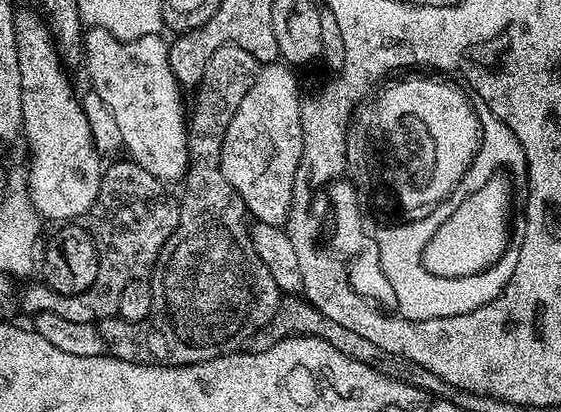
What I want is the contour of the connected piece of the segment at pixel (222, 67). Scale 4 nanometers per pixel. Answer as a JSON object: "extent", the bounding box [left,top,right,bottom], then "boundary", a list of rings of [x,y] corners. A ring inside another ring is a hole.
{"extent":[187,46,258,138],"boundary":[[[219,46],[219,50],[215,50],[215,54],[211,54],[211,58],[205,63],[205,73],[195,89],[197,97],[187,116],[189,138],[225,138],[224,134],[219,134],[219,130],[227,130],[227,126],[231,126],[231,118],[235,118],[241,105],[239,98],[246,96],[247,86],[253,85],[251,74],[258,74],[258,71],[257,60],[247,54],[243,46]]]}

